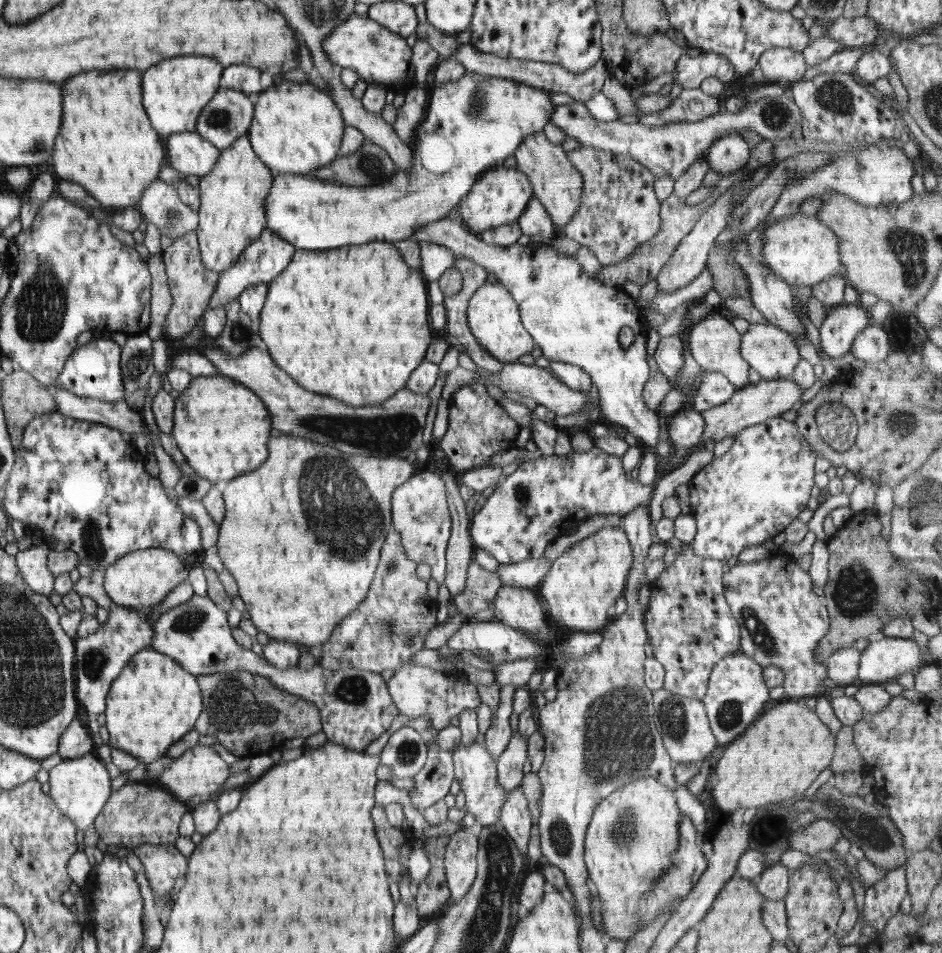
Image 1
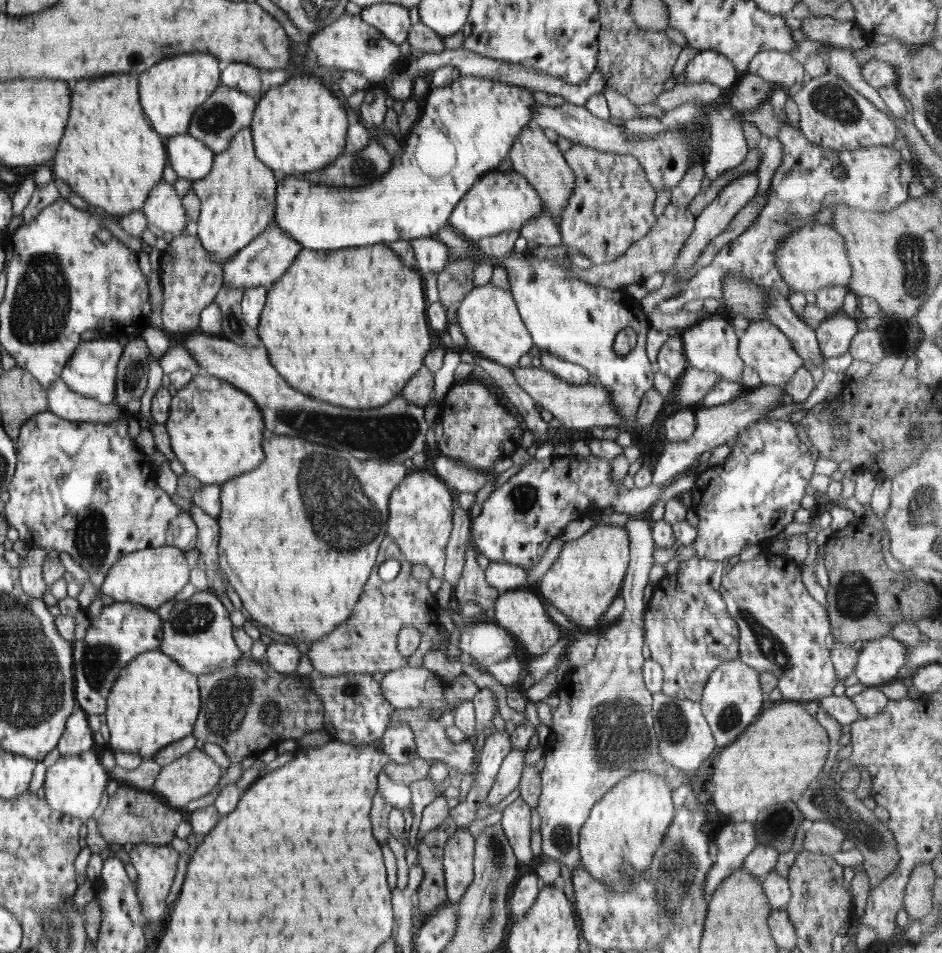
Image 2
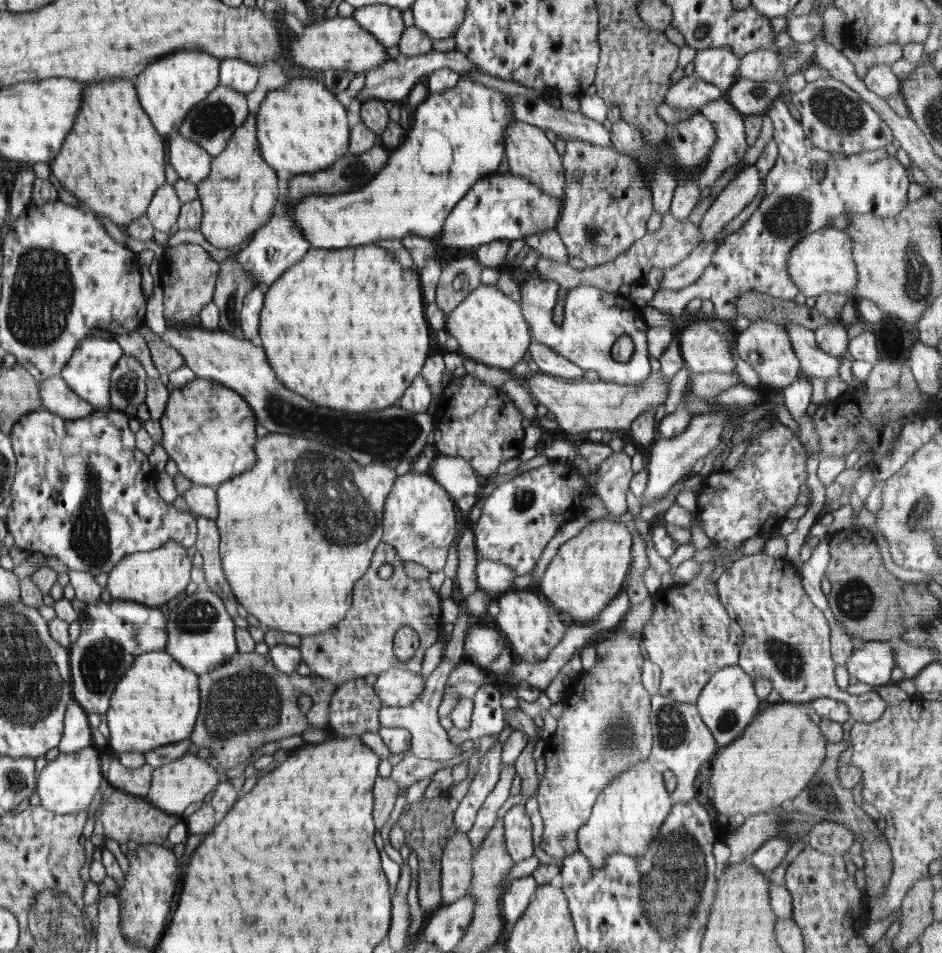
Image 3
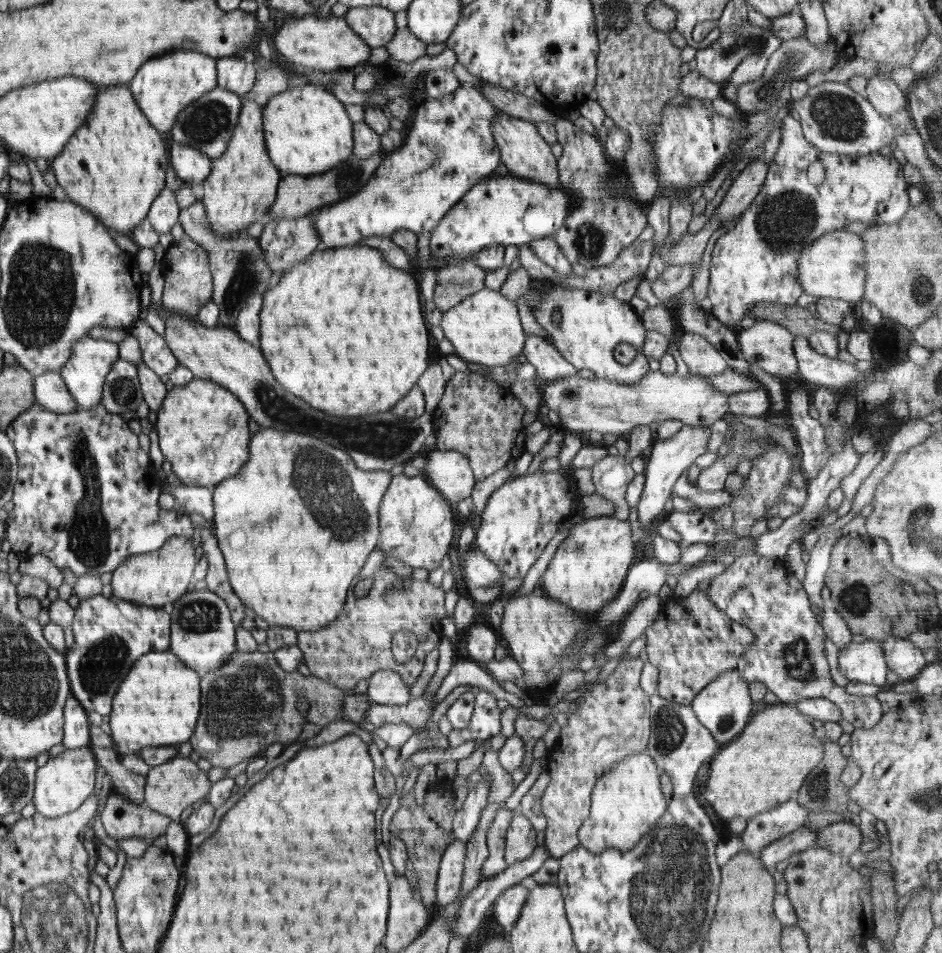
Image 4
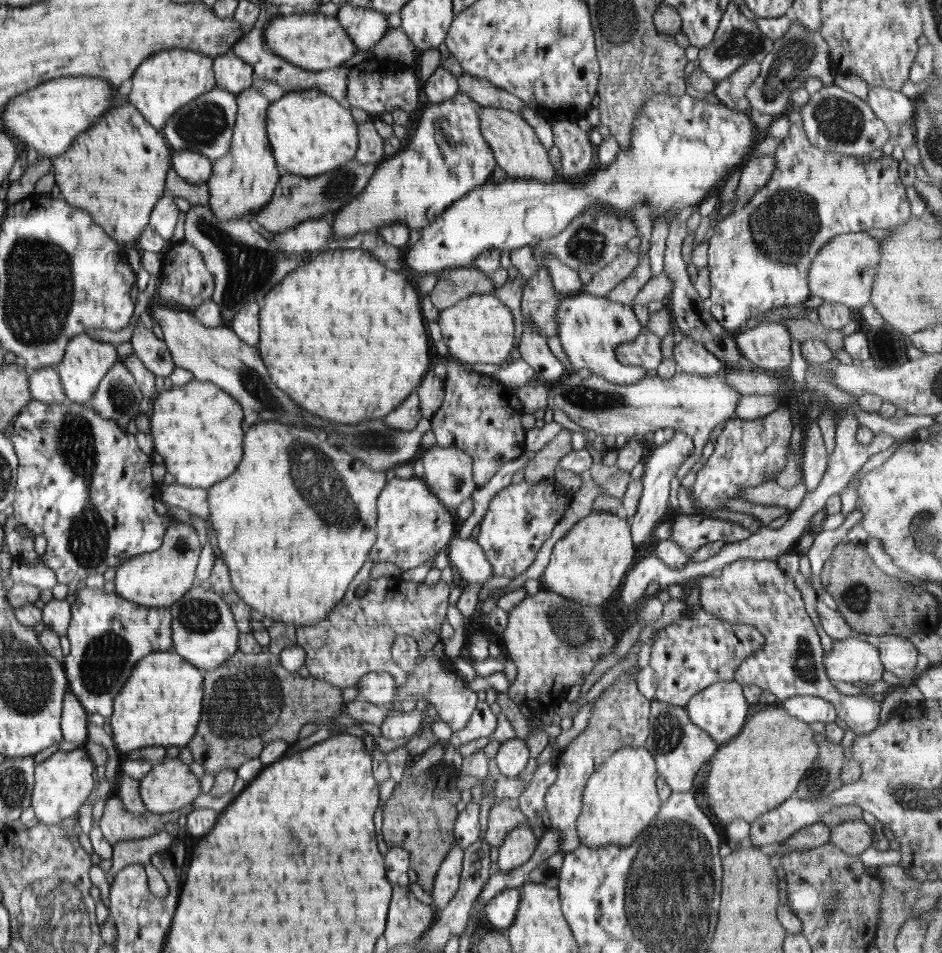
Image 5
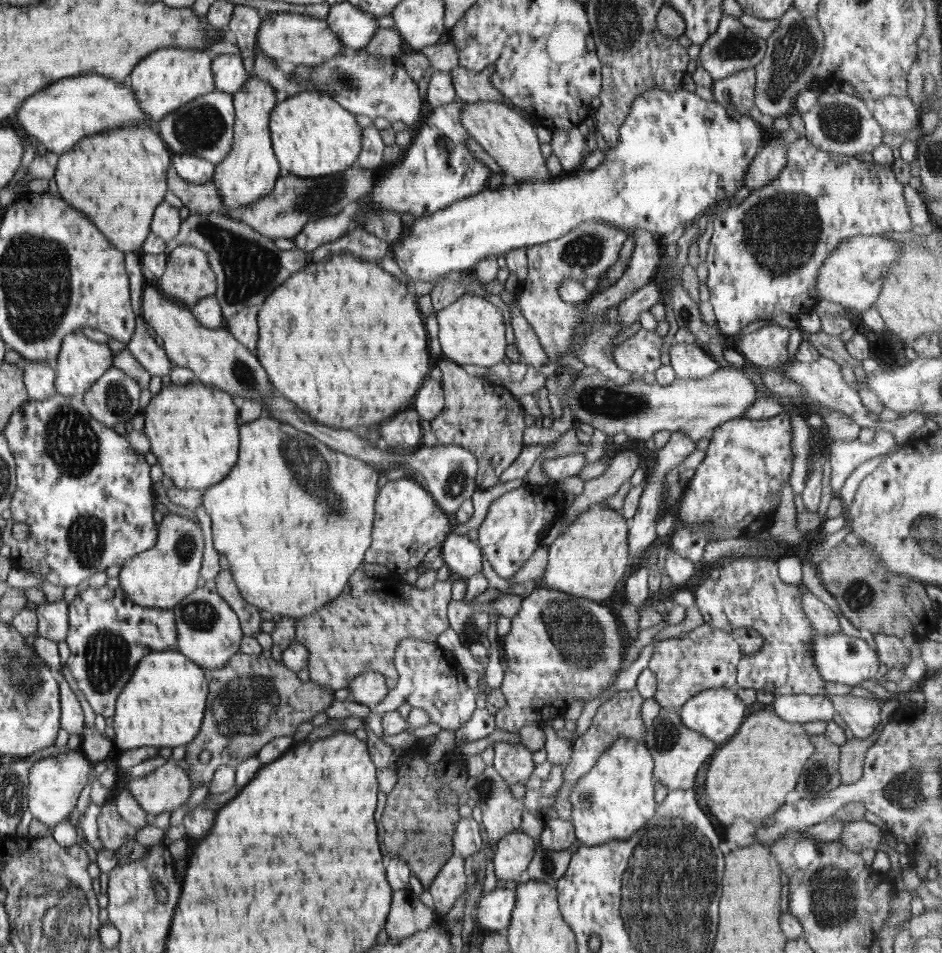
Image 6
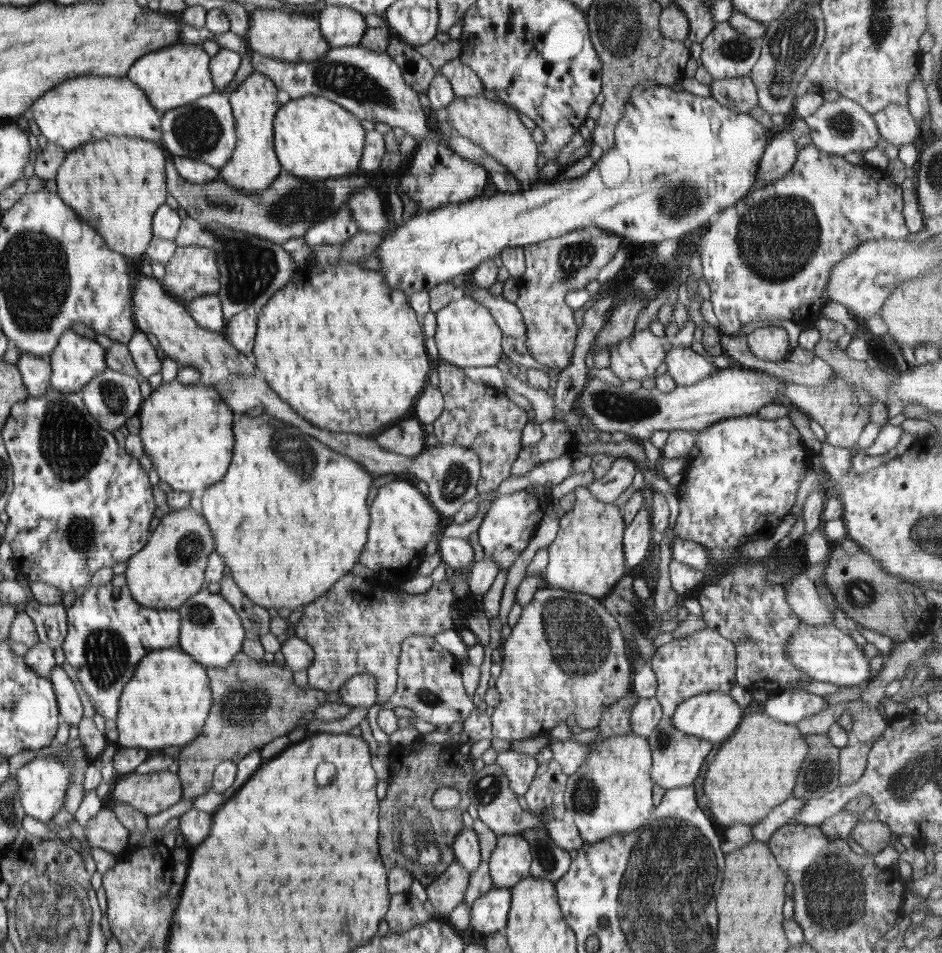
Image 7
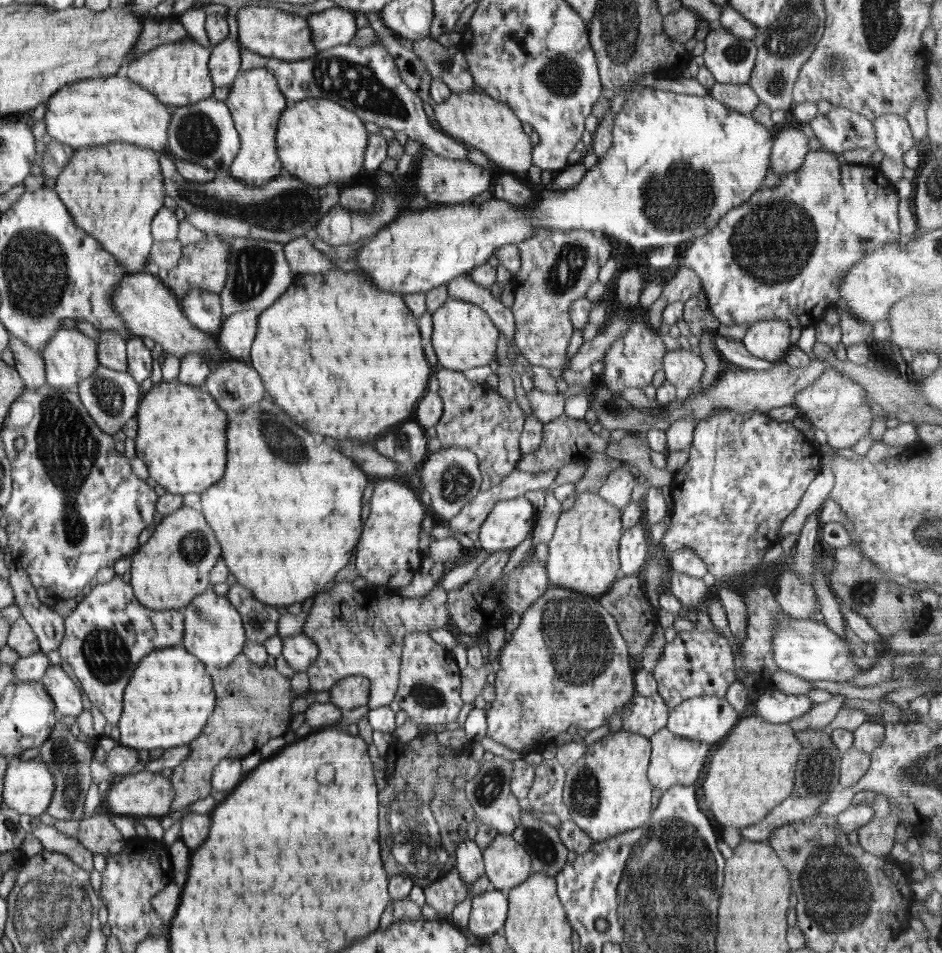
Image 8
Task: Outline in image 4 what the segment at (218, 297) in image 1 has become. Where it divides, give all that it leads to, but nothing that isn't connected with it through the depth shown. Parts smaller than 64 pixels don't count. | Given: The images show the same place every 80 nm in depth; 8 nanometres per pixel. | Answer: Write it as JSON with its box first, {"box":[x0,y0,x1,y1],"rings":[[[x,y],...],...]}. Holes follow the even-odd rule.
{"box":[258,215,320,273],"rings":[[[309,215],[288,220],[274,220],[266,224],[258,237],[266,264],[276,273],[289,271],[302,263],[320,244],[319,234]]]}

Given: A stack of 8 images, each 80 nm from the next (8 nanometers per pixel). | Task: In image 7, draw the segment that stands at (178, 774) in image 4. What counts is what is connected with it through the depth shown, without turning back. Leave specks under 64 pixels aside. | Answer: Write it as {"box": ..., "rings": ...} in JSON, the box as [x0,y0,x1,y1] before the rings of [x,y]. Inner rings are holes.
{"box":[111,768,183,817],"rings":[[[167,768],[147,774],[129,773],[111,786],[114,800],[129,804],[148,817],[168,810],[183,798],[179,776]]]}

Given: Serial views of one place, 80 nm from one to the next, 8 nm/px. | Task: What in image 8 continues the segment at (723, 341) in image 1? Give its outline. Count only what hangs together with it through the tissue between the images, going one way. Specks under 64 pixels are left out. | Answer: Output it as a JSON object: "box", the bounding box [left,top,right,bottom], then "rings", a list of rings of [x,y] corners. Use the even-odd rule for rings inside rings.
{"box":[663,348,704,392],"rings":[[[683,348],[668,351],[663,358],[665,380],[679,392],[696,388],[704,374],[704,368],[701,356]]]}

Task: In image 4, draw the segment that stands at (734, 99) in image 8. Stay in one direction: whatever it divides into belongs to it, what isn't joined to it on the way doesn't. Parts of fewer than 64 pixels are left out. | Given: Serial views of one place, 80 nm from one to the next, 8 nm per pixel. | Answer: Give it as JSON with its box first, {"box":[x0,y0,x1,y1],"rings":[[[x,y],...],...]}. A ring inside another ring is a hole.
{"box":[721,52,767,108],"rings":[[[755,52],[744,57],[742,62],[734,69],[733,74],[730,75],[730,78],[721,87],[721,96],[738,108],[736,102],[734,102],[734,93],[737,92],[741,84],[759,79],[763,75],[766,65],[767,57],[763,54]]]}

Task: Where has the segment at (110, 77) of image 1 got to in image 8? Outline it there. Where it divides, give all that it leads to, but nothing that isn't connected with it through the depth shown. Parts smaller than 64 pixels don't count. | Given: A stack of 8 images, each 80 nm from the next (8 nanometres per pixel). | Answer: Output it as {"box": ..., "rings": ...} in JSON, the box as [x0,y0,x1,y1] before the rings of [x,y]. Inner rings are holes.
{"box":[55,143,166,273],"rings":[[[127,143],[92,145],[88,148],[76,149],[68,164],[66,164],[66,166],[62,169],[62,172],[57,177],[55,191],[58,192],[59,198],[67,205],[67,209],[71,211],[76,225],[83,228],[86,234],[95,238],[101,244],[102,249],[111,252],[111,254],[115,256],[116,260],[119,260],[120,267],[124,267],[124,270],[127,270],[129,273],[144,272],[144,267],[148,264],[148,256],[150,255],[150,250],[152,249],[154,241],[151,233],[151,222],[153,216],[162,207],[164,207],[164,199],[166,197],[166,191],[164,191],[164,177],[162,177],[161,173],[159,152]]]}

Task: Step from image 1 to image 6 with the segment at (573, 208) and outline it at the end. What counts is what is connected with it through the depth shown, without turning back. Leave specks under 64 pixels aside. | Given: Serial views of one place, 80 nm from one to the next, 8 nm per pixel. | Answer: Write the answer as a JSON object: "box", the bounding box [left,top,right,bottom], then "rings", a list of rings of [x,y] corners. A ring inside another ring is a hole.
{"box":[461,101,551,183],"rings":[[[463,101],[461,106],[462,127],[478,142],[480,147],[503,170],[506,178],[517,183],[547,182],[551,176],[542,156],[537,132],[514,109],[504,103],[492,101]]]}

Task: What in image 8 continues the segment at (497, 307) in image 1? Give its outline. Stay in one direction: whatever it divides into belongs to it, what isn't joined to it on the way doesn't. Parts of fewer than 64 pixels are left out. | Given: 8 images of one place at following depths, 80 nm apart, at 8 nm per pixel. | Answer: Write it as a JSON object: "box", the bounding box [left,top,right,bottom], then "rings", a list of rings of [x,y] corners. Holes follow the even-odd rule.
{"box":[431,298,499,372],"rings":[[[449,298],[431,316],[433,324],[431,344],[438,362],[444,368],[463,372],[469,368],[496,363],[499,328],[482,308],[472,302]]]}

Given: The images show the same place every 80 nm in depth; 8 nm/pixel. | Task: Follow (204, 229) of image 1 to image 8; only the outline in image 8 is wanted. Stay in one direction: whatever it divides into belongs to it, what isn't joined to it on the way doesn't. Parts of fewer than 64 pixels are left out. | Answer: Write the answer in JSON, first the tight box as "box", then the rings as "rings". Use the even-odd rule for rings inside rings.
{"box":[223,67,290,186],"rings":[[[264,67],[243,68],[223,101],[229,108],[240,140],[240,151],[229,167],[229,175],[246,186],[266,186],[282,172],[276,150],[276,130],[278,119],[290,102],[286,102],[276,77]]]}

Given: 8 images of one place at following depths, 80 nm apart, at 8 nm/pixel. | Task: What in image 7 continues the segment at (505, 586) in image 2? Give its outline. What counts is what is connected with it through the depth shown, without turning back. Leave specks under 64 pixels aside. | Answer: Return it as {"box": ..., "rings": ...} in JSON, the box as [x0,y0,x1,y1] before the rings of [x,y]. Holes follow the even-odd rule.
{"box":[437,536,474,572],"rings":[[[441,536],[438,541],[437,552],[441,562],[455,571],[468,572],[473,567],[474,550],[467,539]]]}

